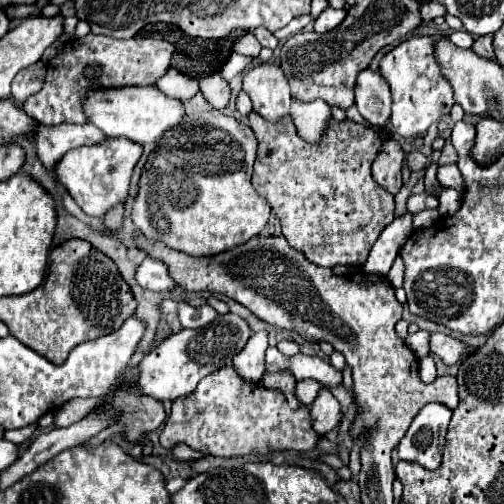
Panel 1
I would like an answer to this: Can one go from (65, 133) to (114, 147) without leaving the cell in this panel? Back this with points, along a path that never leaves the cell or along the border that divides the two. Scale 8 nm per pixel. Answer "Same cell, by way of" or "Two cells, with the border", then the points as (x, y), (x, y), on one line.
Two cells, with the border (54, 174), (58, 162), (70, 150), (80, 146), (97, 145), (97, 143), (105, 141), (107, 137)

